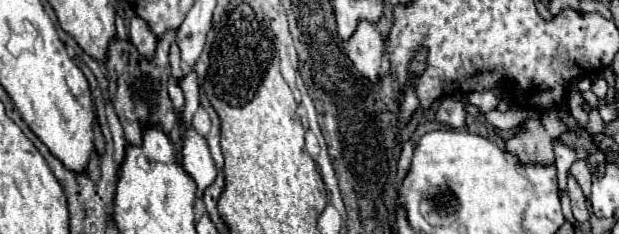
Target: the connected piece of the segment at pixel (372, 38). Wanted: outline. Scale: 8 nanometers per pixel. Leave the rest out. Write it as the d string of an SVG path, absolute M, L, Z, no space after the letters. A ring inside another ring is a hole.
M360 22L354 36L348 42L348 58L362 78L370 84L378 84L380 64L384 56L384 40L370 22Z

